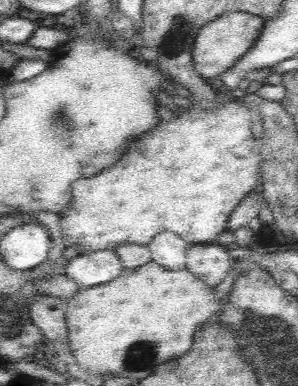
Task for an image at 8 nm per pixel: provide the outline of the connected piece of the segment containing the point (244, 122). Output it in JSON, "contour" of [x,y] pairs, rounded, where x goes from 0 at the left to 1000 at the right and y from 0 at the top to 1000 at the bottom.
{"contour":[[[805,259],[799,264],[742,264],[728,282],[715,288],[691,288],[691,282],[664,282],[664,277],[644,275],[634,280],[631,293],[614,293],[577,311],[550,311],[523,324],[523,332],[507,332],[473,347],[443,373],[430,376],[419,394],[396,415],[396,420],[376,425],[376,435],[362,440],[342,440],[329,456],[302,456],[302,461],[268,461],[242,477],[242,513],[238,523],[208,544],[201,560],[198,585],[211,606],[211,624],[221,637],[245,637],[258,632],[279,653],[322,653],[332,648],[376,648],[389,640],[419,632],[466,632],[490,635],[510,627],[510,619],[537,601],[584,601],[597,611],[624,619],[641,632],[658,630],[725,630],[725,617],[762,596],[762,575],[779,557],[779,544],[792,539],[799,523],[839,503],[852,492],[852,482],[862,482],[869,464],[876,464],[876,373],[852,360],[846,350],[846,282],[826,277],[826,272]]]}

